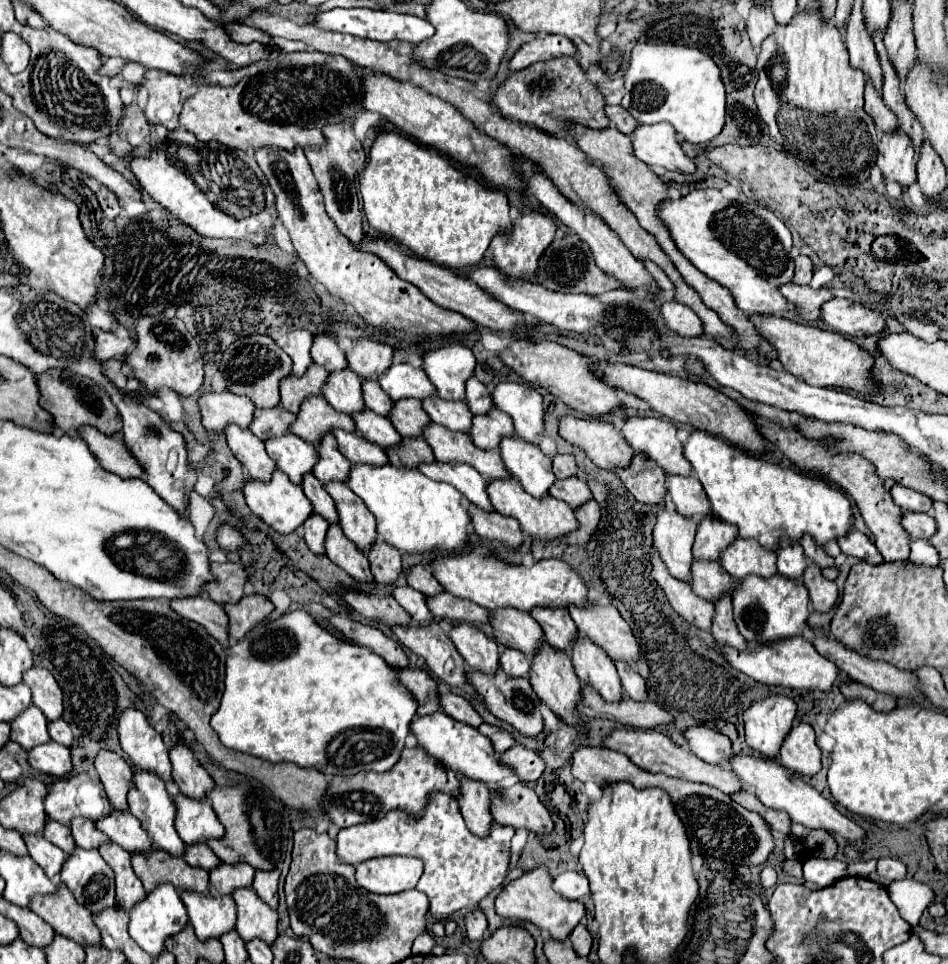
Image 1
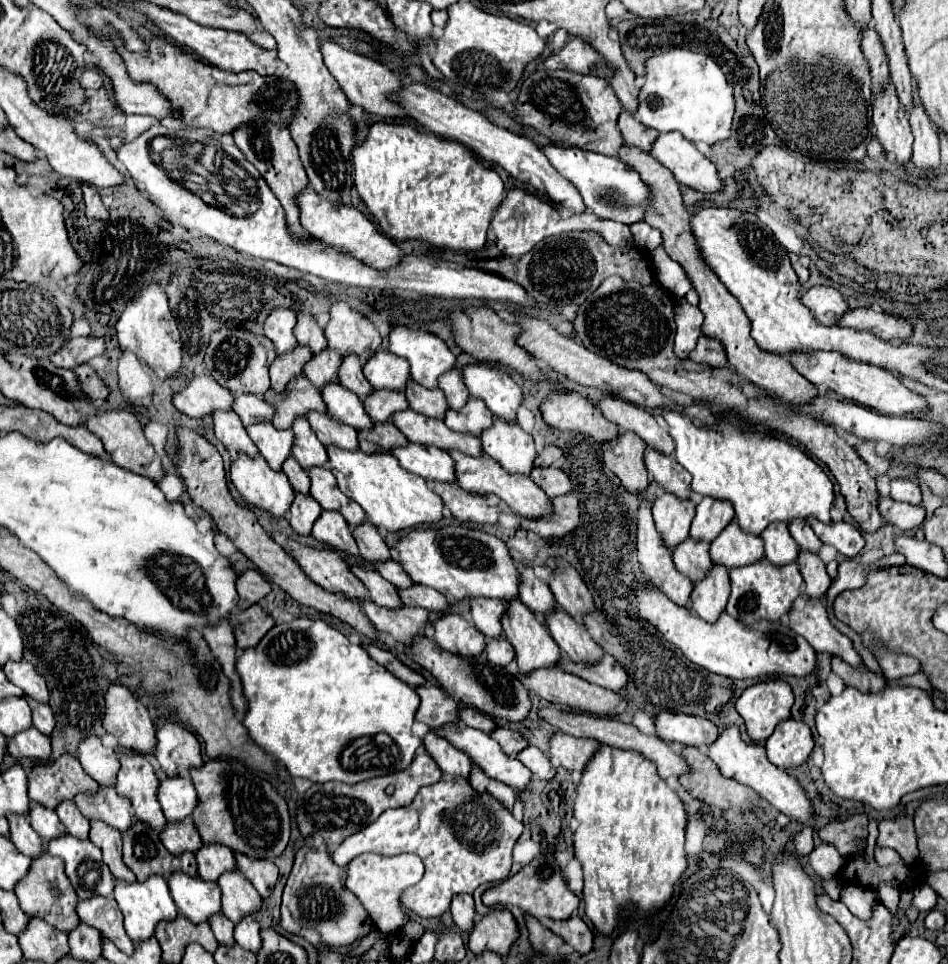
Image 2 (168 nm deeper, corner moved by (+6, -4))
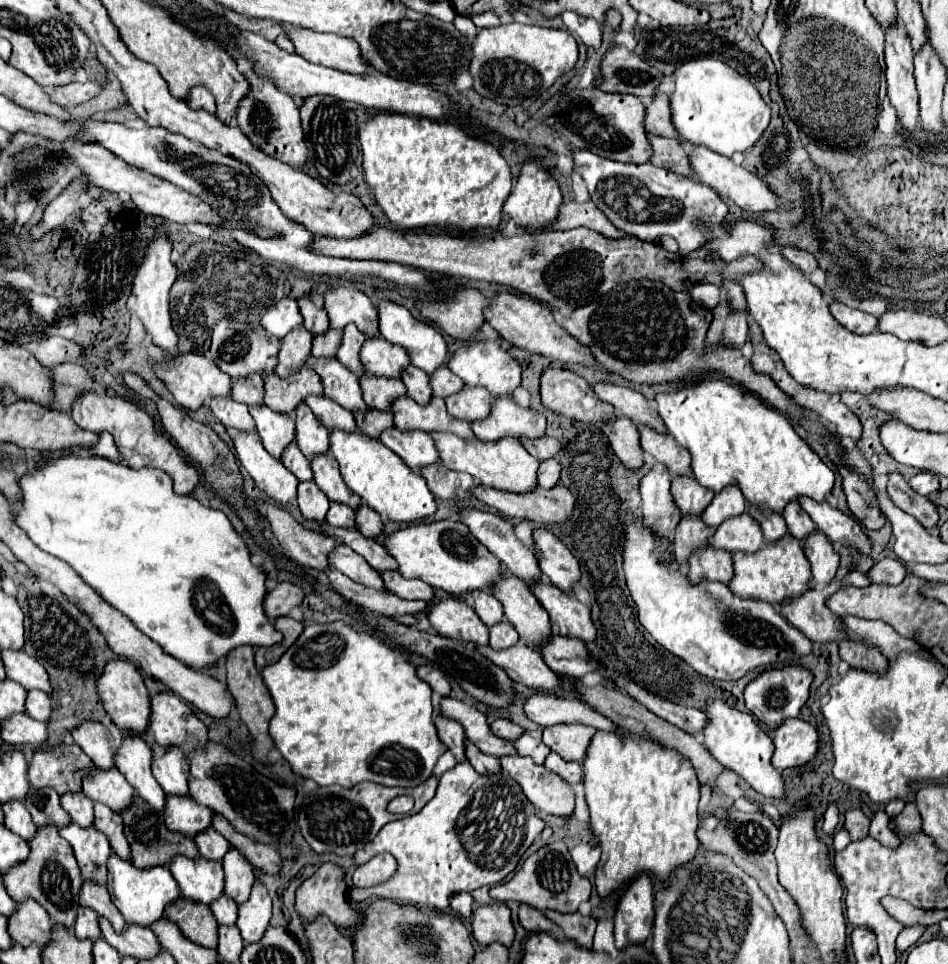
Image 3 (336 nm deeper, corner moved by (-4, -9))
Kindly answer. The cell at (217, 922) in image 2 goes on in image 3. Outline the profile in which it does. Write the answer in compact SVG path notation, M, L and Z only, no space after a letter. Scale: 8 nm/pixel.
M220 897L218 903L212 903L210 905L210 911L214 913L214 917L218 919L220 925L226 925L226 927L236 925L238 907L236 907L236 903L230 897Z

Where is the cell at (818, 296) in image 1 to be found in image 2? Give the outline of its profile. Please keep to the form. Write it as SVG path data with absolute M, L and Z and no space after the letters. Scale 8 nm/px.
M814 286L802 294L802 302L814 312L816 320L824 326L834 326L846 314L848 302L832 286Z

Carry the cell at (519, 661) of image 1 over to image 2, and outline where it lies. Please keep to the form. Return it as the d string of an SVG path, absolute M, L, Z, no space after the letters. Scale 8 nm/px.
M502 636L494 638L494 640L488 640L484 652L486 652L488 660L494 662L494 664L498 664L498 666L508 666L514 660L514 648L512 648L512 644L506 638L502 638Z

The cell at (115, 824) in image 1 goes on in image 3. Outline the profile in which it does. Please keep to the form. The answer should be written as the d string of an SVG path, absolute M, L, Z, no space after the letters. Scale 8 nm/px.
M114 767L108 771L96 769L82 787L90 801L108 805L114 813L124 813L134 799L134 789L124 781L124 775Z

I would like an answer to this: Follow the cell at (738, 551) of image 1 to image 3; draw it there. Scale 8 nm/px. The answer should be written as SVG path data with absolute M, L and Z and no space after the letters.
M742 513L740 517L730 517L716 529L712 537L714 549L724 549L730 553L744 551L744 553L756 553L764 543L762 529L758 521L750 513Z

